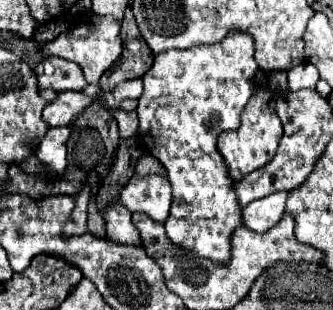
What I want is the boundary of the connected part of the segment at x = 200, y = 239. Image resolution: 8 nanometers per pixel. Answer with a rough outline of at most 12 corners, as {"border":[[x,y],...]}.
{"border":[[255,40],[167,50],[137,138],[173,186],[167,236],[227,262],[241,226],[217,136],[241,126]]}

